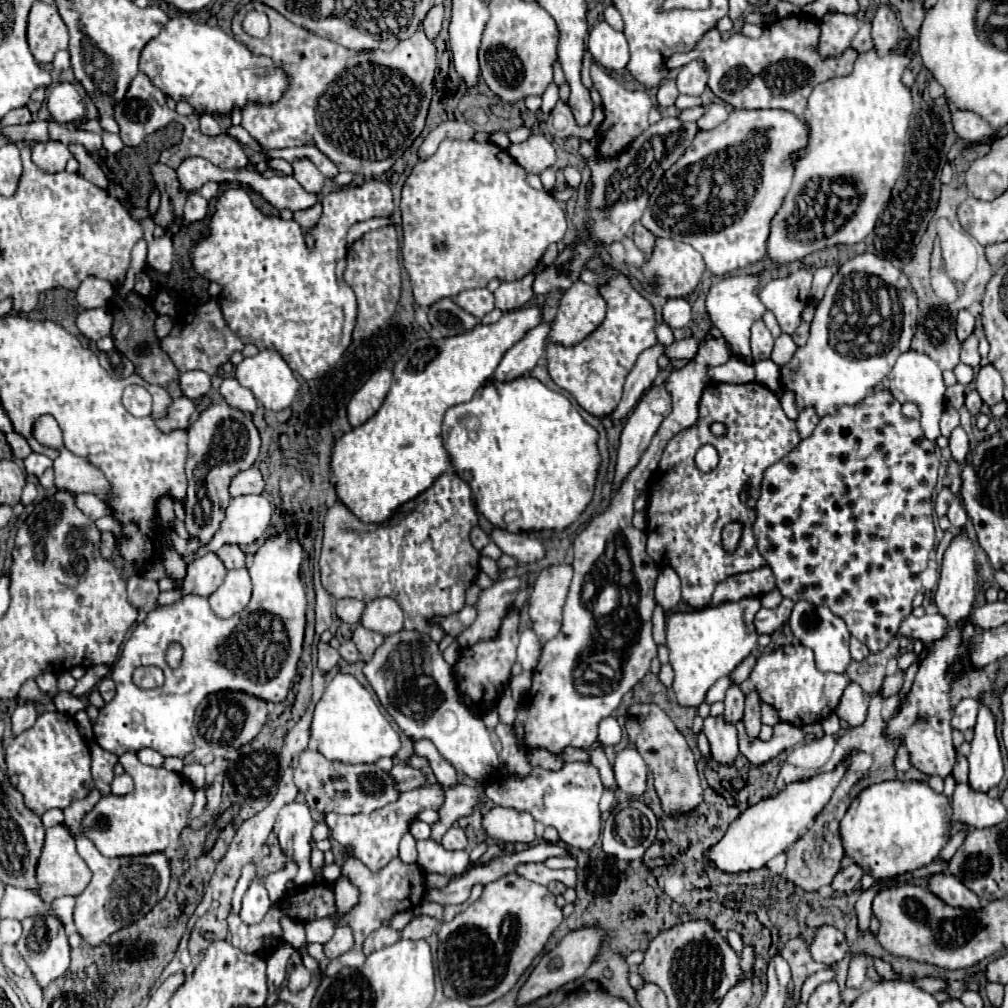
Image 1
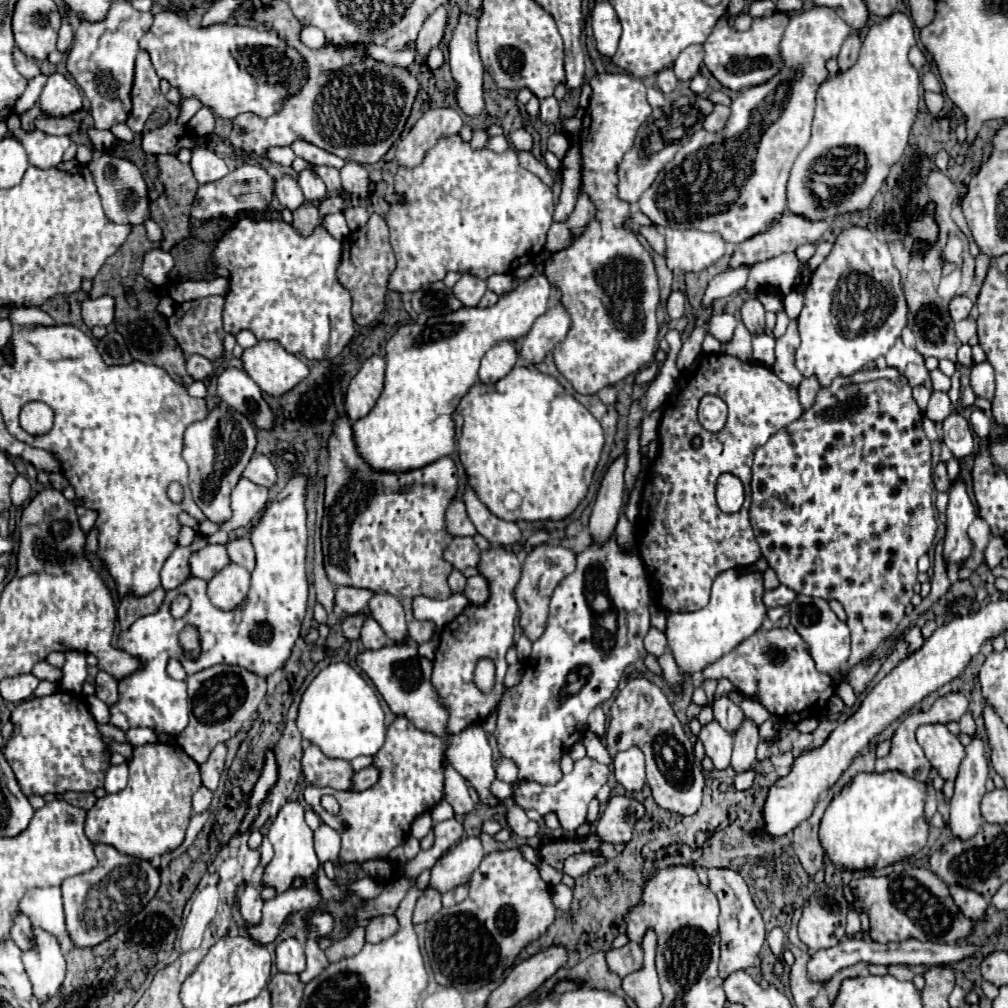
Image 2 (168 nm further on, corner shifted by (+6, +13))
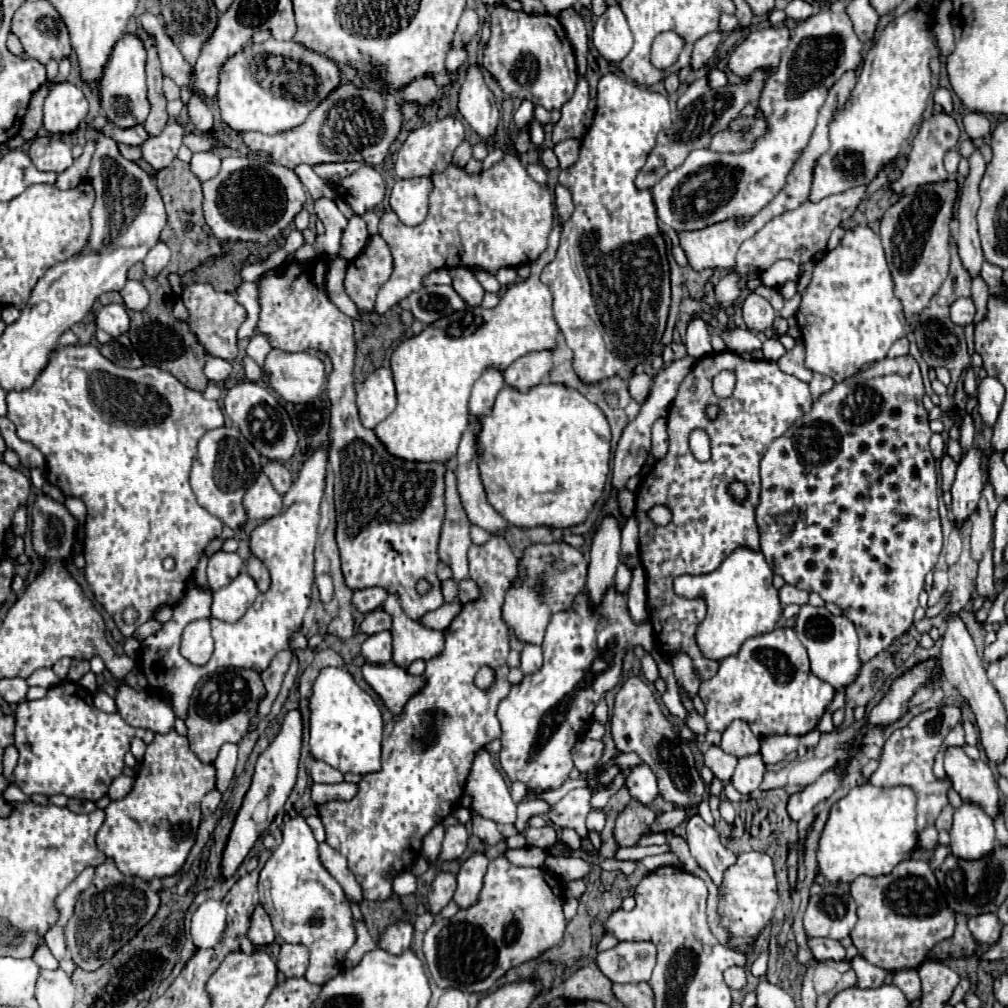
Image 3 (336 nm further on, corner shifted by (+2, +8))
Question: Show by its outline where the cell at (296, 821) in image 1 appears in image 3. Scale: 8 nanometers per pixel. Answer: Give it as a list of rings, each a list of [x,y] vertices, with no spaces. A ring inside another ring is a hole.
[[[304,817],[290,819],[282,829],[282,843],[272,851],[260,871],[260,905],[272,919],[274,931],[284,943],[300,943],[310,951],[306,979],[316,985],[328,983],[344,967],[344,955],[356,941],[350,899],[338,881],[324,869],[314,839]]]

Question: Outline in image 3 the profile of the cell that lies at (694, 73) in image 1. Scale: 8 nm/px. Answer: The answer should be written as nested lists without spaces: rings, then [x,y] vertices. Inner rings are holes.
[[[718,31],[706,33],[704,37],[700,37],[700,39],[694,43],[694,51],[692,51],[692,69],[700,69],[702,65],[706,65],[708,59],[716,53],[720,41],[722,41],[722,33],[718,33]]]

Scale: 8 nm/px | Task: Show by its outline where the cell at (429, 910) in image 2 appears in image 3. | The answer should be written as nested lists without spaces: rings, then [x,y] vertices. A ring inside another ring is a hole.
[[[438,873],[432,883],[432,889],[428,893],[430,911],[434,915],[438,915],[440,909],[452,901],[454,891],[456,891],[456,875],[454,873]]]

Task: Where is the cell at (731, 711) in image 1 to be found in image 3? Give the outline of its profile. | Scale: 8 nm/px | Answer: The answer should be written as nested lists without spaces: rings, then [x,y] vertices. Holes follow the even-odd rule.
[[[736,719],[724,733],[720,747],[726,753],[732,753],[734,757],[748,757],[760,753],[760,739],[750,731],[746,721]]]

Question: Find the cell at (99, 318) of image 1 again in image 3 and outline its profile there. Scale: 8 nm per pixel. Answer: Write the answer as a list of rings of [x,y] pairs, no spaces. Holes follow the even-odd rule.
[[[110,303],[110,305],[102,307],[102,311],[96,315],[96,325],[98,325],[98,329],[110,333],[112,337],[126,333],[130,327],[130,317],[126,313],[126,307],[122,307],[118,303]]]

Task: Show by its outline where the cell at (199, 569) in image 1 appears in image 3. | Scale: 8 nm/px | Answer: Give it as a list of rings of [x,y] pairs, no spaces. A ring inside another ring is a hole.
[[[218,551],[208,561],[208,585],[212,591],[228,585],[234,577],[238,577],[244,561],[238,553]]]

